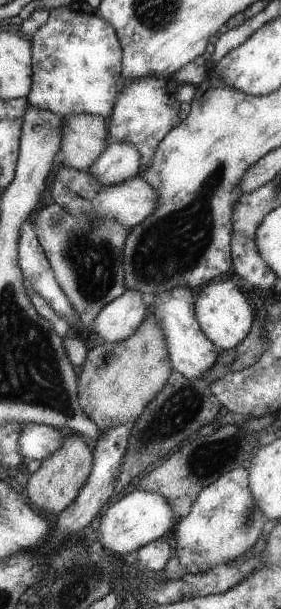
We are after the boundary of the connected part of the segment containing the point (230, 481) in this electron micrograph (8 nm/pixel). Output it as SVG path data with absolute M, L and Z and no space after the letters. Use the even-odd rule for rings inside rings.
M233 469L227 475L219 477L217 481L201 491L194 501L190 514L186 518L180 518L179 525L175 527L177 538L175 555L179 558L182 573L204 574L213 566L228 564L233 559L237 560L237 557L241 557L245 551L249 551L257 543L265 523L265 516L250 490L249 475L250 472L245 469Z

